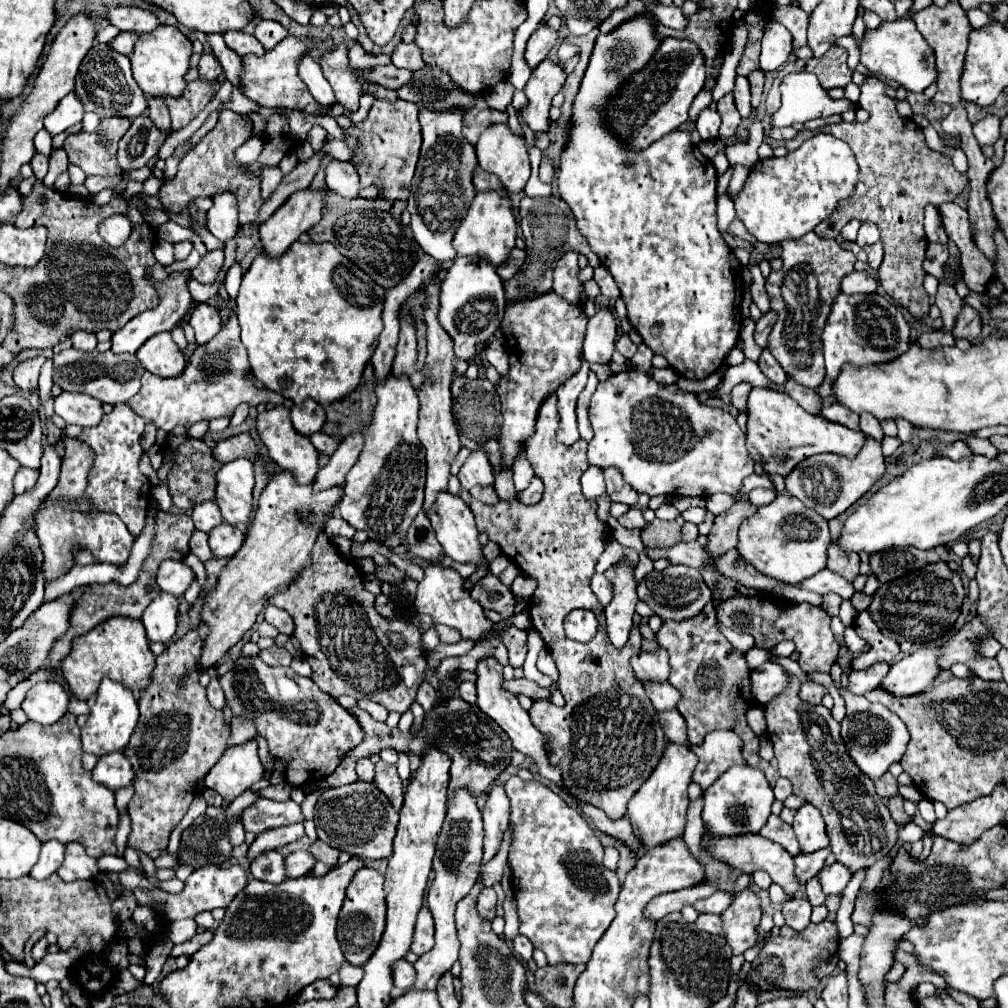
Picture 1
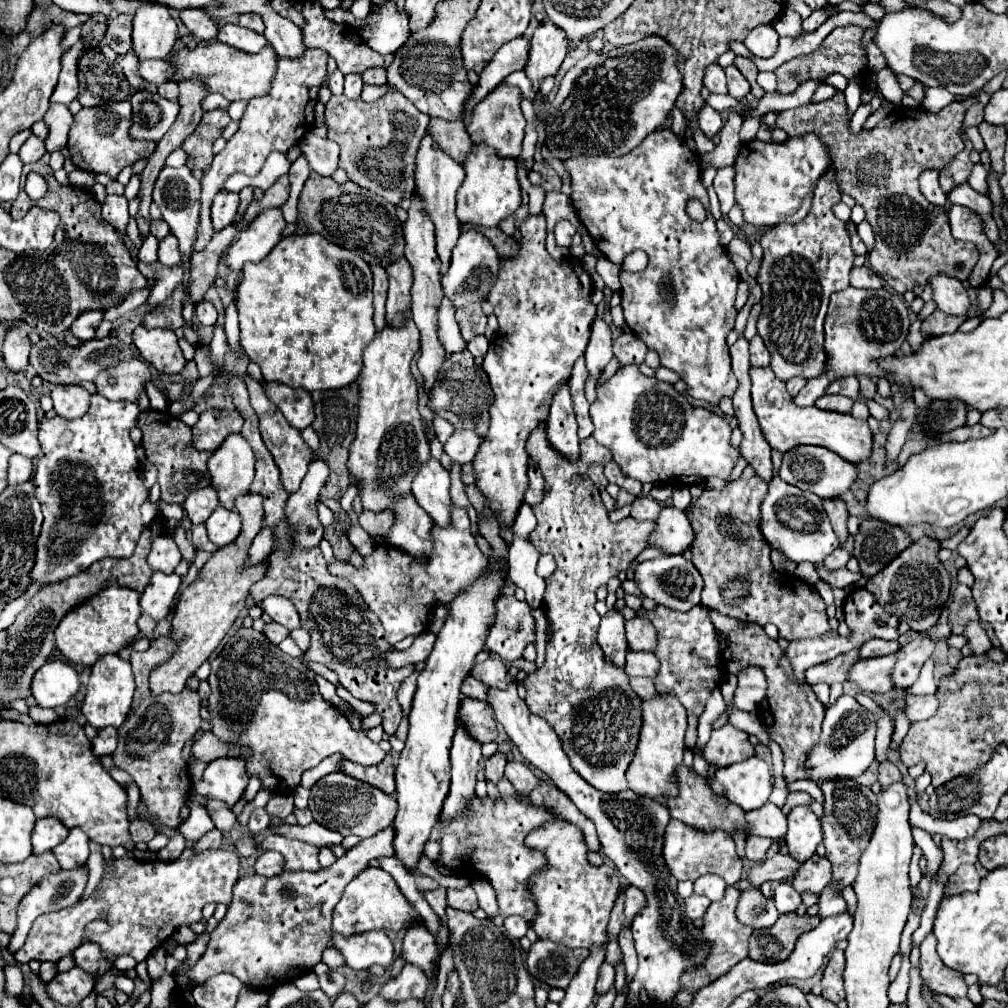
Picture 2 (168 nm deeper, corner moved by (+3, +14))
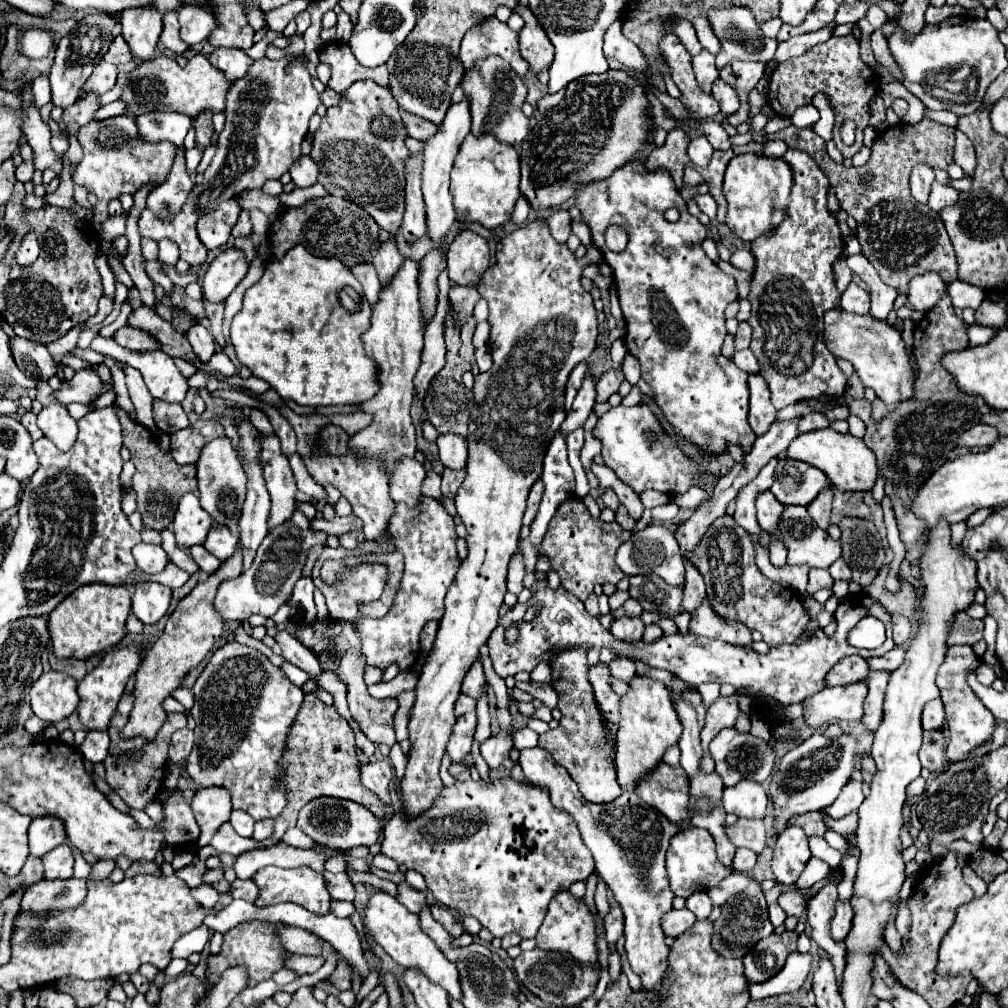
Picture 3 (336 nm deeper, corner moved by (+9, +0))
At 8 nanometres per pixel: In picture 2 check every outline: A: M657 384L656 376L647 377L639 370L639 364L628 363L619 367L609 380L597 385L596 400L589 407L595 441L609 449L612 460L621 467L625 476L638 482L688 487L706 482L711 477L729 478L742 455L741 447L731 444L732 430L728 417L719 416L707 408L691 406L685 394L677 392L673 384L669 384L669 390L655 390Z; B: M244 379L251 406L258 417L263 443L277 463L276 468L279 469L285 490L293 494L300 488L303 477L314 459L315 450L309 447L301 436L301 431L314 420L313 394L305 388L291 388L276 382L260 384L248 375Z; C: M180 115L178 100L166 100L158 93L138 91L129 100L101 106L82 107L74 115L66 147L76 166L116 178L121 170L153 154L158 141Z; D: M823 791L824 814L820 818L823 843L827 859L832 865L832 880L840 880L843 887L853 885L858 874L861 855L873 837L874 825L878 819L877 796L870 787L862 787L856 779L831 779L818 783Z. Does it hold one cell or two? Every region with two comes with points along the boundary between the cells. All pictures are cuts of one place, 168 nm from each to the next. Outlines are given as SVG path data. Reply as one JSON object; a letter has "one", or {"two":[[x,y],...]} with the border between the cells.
{"A":"one","B":{"two":[[262,384],[262,388],[282,415],[300,431]]},"C":{"two":[[129,100],[131,121],[128,133],[133,138],[154,141],[156,143]]},"D":"one"}

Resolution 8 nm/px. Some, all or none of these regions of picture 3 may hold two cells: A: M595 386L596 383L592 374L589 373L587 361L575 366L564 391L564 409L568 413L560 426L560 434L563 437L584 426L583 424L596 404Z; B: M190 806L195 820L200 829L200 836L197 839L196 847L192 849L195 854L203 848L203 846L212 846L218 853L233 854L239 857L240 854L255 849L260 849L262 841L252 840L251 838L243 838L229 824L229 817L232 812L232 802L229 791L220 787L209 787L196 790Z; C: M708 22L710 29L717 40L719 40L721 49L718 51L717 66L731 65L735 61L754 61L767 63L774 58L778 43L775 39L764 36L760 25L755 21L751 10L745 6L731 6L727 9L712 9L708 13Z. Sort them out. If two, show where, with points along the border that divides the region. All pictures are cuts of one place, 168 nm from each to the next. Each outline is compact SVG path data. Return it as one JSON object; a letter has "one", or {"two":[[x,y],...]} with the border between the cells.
{"A":{"two":[[588,371],[584,375],[568,412]]},"B":{"two":[[228,821],[213,834],[208,844]]},"C":"one"}

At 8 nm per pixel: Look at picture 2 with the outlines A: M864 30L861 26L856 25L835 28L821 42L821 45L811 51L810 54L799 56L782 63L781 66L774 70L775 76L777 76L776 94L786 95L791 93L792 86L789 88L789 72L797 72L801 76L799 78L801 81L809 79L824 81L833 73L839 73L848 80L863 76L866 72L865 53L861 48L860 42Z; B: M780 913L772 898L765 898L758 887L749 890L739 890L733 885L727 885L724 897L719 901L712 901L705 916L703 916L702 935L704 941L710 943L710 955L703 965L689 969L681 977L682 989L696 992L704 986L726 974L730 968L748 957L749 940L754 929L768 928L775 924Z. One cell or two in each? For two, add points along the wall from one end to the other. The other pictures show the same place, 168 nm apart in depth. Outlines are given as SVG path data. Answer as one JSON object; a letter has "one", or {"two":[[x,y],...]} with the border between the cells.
{"A":"one","B":{"two":[[744,891],[737,901],[735,914],[742,923],[749,925],[753,929]]}}

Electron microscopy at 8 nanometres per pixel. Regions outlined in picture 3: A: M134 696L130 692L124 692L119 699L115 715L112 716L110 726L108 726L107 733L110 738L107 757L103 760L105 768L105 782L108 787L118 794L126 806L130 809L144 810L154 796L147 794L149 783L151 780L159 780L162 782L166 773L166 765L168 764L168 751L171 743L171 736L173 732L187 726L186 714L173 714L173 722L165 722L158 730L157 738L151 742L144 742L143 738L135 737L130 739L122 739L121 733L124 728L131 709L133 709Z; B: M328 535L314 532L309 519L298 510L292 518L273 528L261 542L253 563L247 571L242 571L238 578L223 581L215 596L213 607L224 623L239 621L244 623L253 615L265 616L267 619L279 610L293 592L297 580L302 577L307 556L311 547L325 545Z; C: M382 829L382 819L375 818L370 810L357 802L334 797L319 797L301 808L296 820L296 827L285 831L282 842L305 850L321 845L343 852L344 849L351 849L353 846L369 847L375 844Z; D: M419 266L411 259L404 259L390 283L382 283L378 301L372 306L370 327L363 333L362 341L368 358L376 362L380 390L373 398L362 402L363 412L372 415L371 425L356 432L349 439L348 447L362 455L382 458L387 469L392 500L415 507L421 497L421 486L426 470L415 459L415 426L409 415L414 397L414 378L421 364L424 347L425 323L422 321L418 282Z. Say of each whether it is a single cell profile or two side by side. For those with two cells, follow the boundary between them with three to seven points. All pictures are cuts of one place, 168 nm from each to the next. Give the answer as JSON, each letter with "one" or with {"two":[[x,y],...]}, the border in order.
{"A":"one","B":"one","C":{"two":[[296,827],[306,833],[317,845]]},"D":{"two":[[413,457],[402,457],[392,467],[390,477]]}}

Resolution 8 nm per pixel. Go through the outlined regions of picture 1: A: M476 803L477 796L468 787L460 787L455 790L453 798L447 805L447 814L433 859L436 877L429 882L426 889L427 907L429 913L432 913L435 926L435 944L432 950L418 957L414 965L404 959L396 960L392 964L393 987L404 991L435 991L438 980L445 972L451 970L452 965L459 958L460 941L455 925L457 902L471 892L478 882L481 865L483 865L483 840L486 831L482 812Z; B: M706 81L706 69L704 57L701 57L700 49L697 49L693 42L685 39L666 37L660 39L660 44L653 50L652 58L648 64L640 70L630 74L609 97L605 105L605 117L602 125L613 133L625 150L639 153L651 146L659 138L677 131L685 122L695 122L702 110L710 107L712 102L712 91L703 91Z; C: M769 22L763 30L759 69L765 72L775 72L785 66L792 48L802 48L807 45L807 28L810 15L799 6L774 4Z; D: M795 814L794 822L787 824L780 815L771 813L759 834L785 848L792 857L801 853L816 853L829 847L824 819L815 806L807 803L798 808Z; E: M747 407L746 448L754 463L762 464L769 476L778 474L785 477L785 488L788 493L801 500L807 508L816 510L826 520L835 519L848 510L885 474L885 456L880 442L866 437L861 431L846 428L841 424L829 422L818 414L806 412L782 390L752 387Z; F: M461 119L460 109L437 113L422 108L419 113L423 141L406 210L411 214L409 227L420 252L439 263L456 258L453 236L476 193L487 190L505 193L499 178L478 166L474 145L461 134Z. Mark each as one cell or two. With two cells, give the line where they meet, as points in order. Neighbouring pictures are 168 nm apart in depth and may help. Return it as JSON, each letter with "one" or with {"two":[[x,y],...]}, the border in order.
{"A":{"two":[[413,965],[414,980],[408,989]]},"B":{"two":[[702,91],[691,101],[687,109],[688,120]]},"C":{"two":[[769,18],[779,21],[787,29],[791,34],[793,47]]},"D":{"two":[[791,824],[795,838],[801,852]]},"E":{"two":[[867,437],[854,457],[848,458],[830,452],[811,455],[800,461],[785,477]]},"F":{"two":[[477,164],[471,174],[471,184],[476,192]]}}

